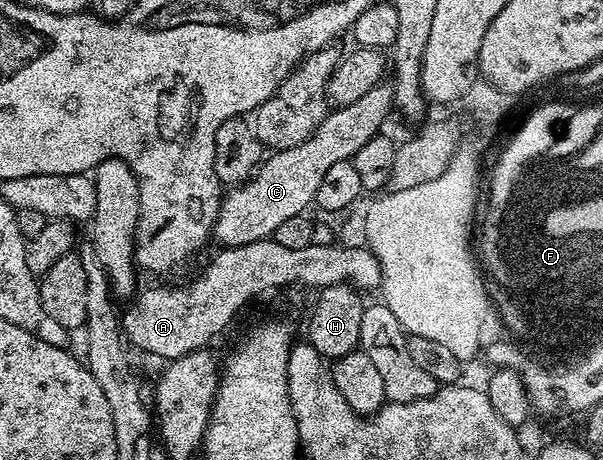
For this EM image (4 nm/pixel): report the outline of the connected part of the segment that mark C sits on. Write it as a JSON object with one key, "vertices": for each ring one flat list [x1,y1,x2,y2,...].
{"vertices":[[388,82,375,84,358,102,329,111,316,133,298,146,273,151,244,183,229,187,223,193,214,229,214,240,225,248,245,246,260,239,271,238,274,230,289,218,303,216,313,207,318,186,330,166,351,160,358,150,374,136,381,135,388,111,393,111,393,85]]}

